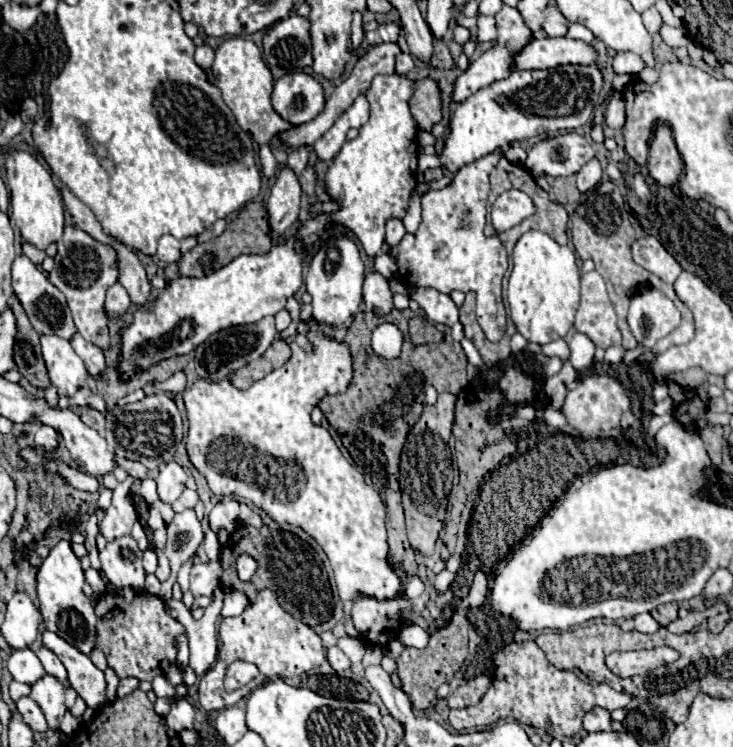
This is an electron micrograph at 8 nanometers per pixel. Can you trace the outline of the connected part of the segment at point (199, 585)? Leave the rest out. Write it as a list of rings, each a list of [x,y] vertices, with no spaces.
[[[193,564],[191,592],[193,596],[211,596],[217,586],[217,564]]]

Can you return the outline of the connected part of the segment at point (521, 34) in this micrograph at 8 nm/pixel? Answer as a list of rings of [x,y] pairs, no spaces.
[[[503,6],[495,14],[495,20],[497,20],[497,32],[499,32],[497,42],[495,42],[493,48],[489,48],[477,60],[473,60],[465,74],[459,74],[459,78],[455,80],[455,90],[453,90],[453,100],[455,102],[467,100],[469,96],[473,96],[473,92],[493,84],[495,80],[505,80],[505,76],[509,76],[513,72],[513,56],[517,56],[517,52],[521,52],[521,48],[525,48],[525,44],[529,44],[529,40],[533,40],[533,32],[525,24],[525,20],[523,20],[523,16],[519,14],[517,8]]]

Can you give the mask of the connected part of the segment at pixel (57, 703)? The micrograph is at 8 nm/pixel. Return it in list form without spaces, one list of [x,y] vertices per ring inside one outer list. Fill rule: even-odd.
[[[45,674],[41,680],[37,680],[31,686],[31,694],[29,694],[43,710],[49,728],[59,728],[63,716],[65,716],[65,686],[51,674]]]

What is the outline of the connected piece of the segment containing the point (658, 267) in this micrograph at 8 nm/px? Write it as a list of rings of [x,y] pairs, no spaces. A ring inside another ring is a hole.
[[[643,236],[633,242],[633,260],[667,284],[673,284],[681,274],[677,260],[653,236]]]

